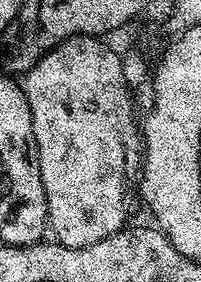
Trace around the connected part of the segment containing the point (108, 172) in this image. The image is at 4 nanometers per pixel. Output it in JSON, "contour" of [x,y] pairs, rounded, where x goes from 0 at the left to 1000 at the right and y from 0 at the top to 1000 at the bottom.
{"contour":[[[353,128],[303,149],[184,234],[124,259],[104,309],[164,418],[164,489],[224,660],[244,823],[333,879],[418,879],[542,844],[632,780],[632,582],[677,578],[701,525],[701,454],[672,443],[657,301],[612,245],[612,199],[483,128]]]}

